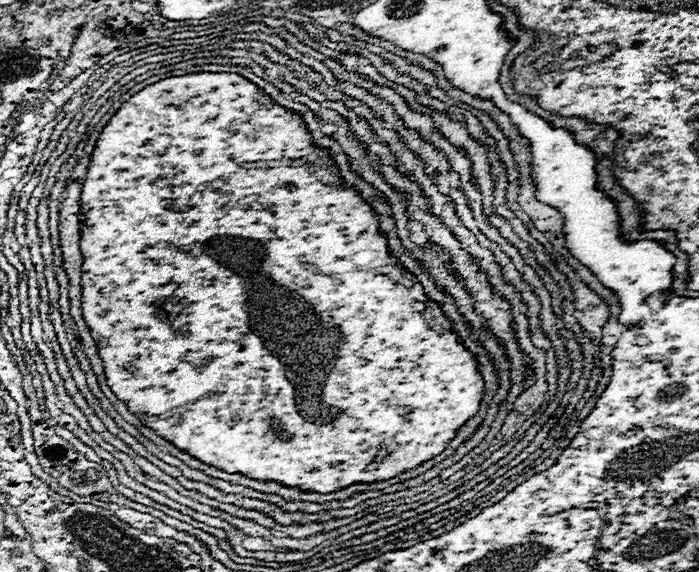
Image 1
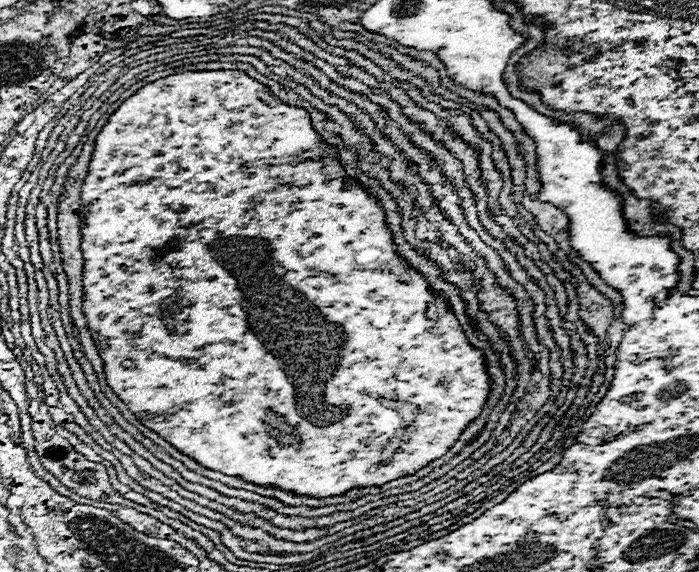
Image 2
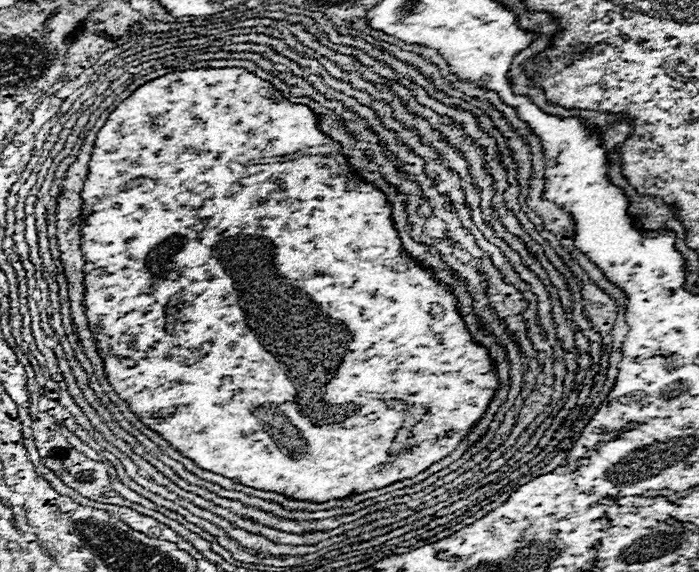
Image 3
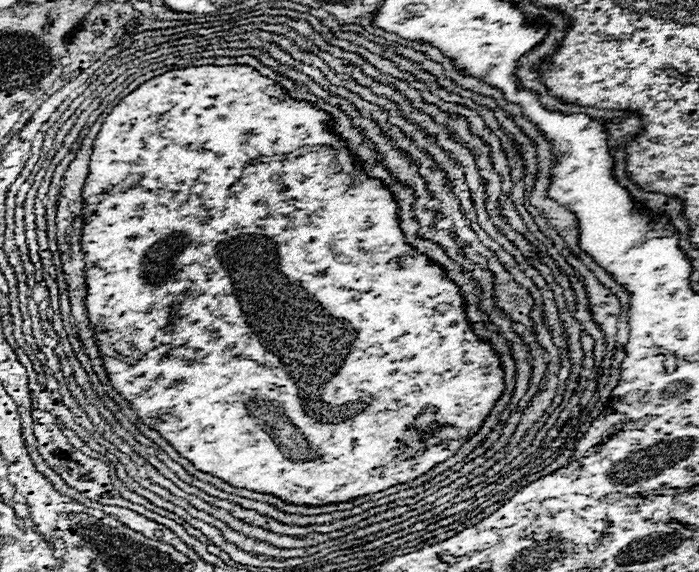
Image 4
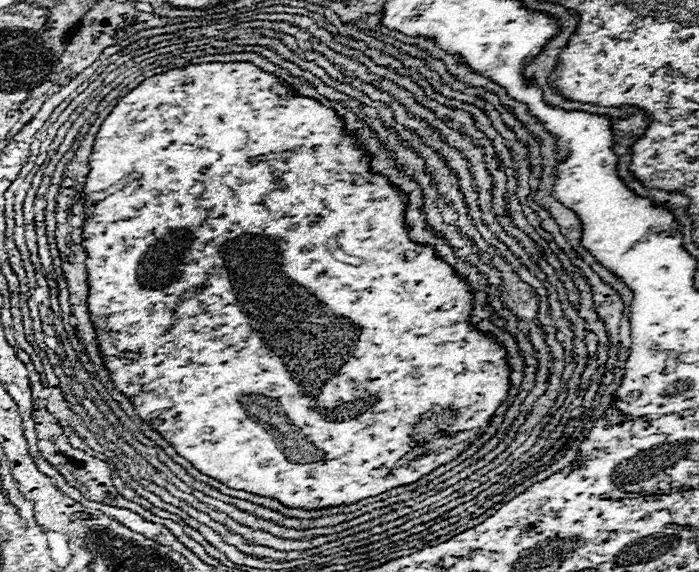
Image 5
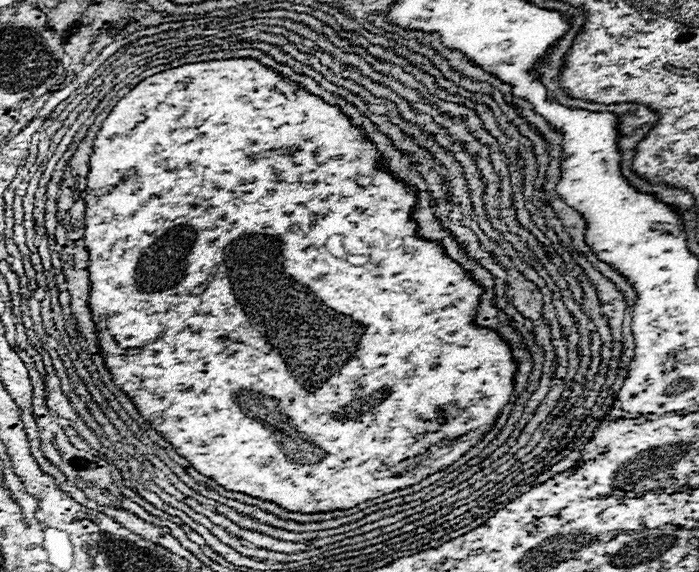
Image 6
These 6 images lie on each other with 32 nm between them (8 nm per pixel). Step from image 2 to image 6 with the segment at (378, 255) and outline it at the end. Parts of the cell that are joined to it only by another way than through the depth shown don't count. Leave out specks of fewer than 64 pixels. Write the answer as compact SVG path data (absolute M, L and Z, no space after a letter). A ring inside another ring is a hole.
M212 60L212 62L196 62L196 64L184 64L178 68L170 68L166 72L154 74L146 80L142 80L136 88L132 88L116 106L114 110L108 114L108 118L104 120L96 140L94 140L94 152L90 156L90 174L88 174L88 184L86 184L86 230L84 230L84 244L88 248L88 270L90 270L90 310L92 310L92 322L96 326L98 332L98 344L102 350L102 358L106 362L106 368L112 374L114 384L128 394L128 398L132 400L132 404L136 406L138 414L150 422L150 426L160 432L174 448L176 452L186 458L200 474L216 480L218 484L222 484L226 490L234 490L234 492L244 492L256 498L264 498L264 500L272 500L276 504L280 504L286 510L298 510L298 512L328 512L328 510L338 510L338 508L352 508L364 500L370 498L378 498L382 494L394 492L398 488L406 488L406 486L414 486L420 480L424 480L426 476L438 472L440 468L446 468L448 464L456 462L460 456L464 456L476 442L482 440L482 436L490 430L490 426L494 424L498 410L510 400L510 394L514 390L514 372L516 372L516 364L510 356L510 348L508 344L494 332L488 328L478 328L472 320L476 316L476 306L478 306L478 296L482 294L482 288L478 284L472 282L472 278L468 276L468 272L464 272L456 262L452 262L450 258L446 258L446 254L442 252L442 248L438 246L438 242L428 242L428 240L418 240L416 238L416 224L410 220L410 210L416 204L414 198L414 190L406 188L404 184L396 182L390 174L382 172L376 168L376 160L378 160L378 152L374 150L374 146L370 142L364 140L364 132L360 128L350 126L350 120L336 108L336 106L328 106L324 104L318 96L310 96L308 92L304 92L300 86L286 82L284 76L280 76L274 70L264 68L262 64L258 64L256 60ZM298 130L298 138L296 138L296 146L284 146L284 142L288 142L288 138L292 138L292 134L296 134ZM270 150L292 150L290 154L284 156L274 156L274 158L264 158L264 162L248 162L250 156L254 154L264 154ZM334 234L342 234L344 236L344 248L346 254L356 254L356 256L370 256L372 262L366 262L362 266L354 266L346 260L338 260L334 258L328 250L326 250L326 240Z

